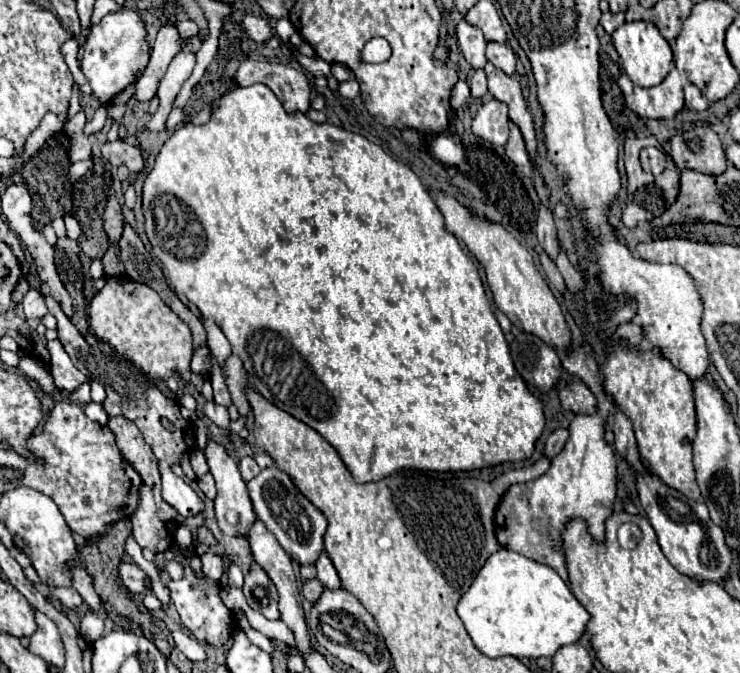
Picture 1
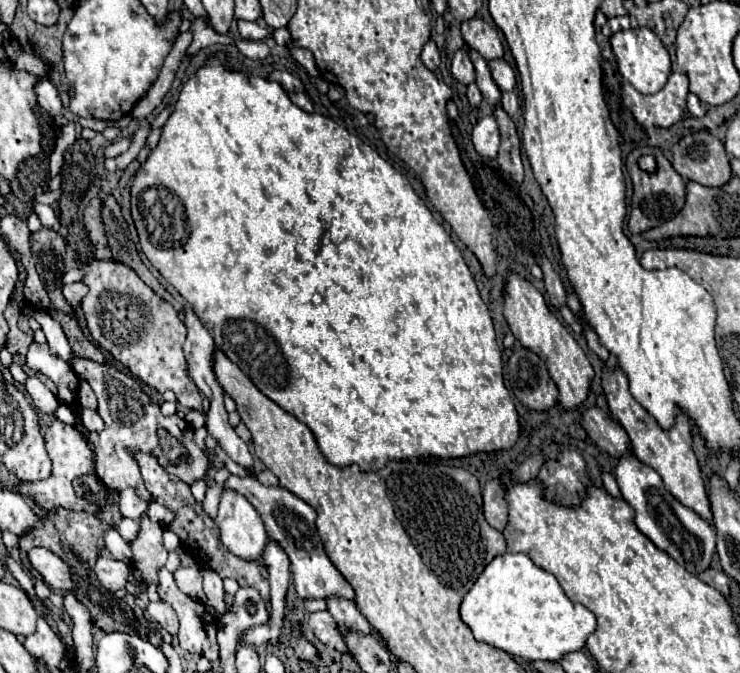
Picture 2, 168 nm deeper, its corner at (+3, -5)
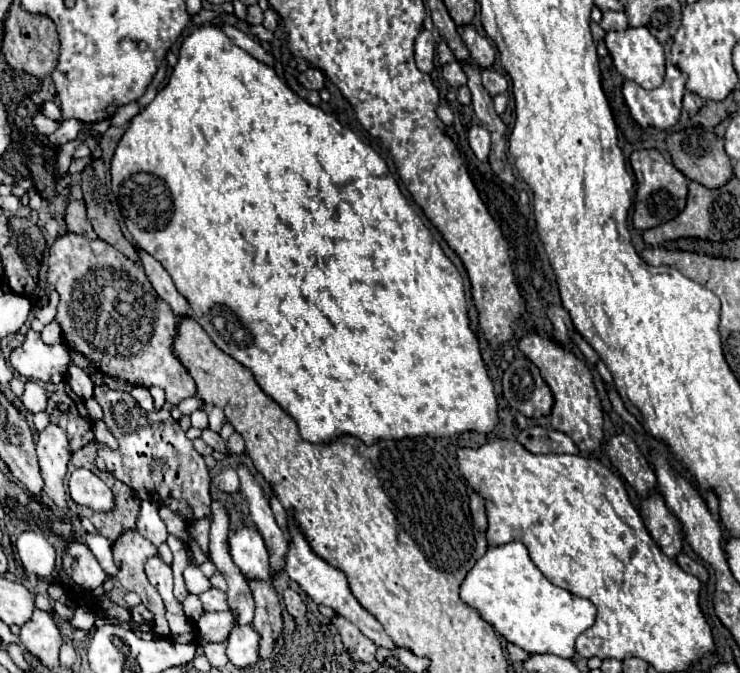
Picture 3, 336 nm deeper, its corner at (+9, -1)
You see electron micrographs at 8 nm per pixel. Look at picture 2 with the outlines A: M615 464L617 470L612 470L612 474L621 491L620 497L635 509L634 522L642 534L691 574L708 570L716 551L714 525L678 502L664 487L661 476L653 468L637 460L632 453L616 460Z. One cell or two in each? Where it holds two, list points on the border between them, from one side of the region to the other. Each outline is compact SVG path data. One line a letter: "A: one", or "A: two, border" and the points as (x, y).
A: one

